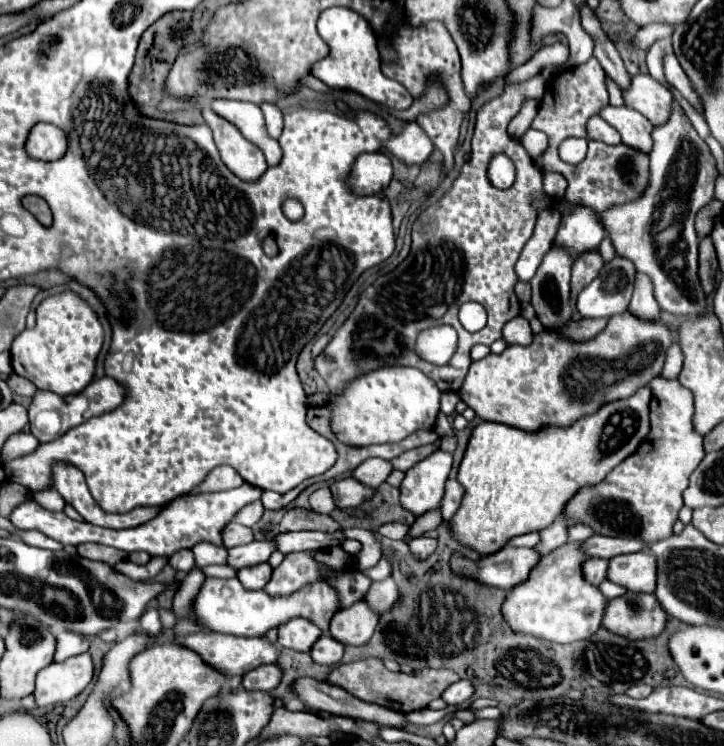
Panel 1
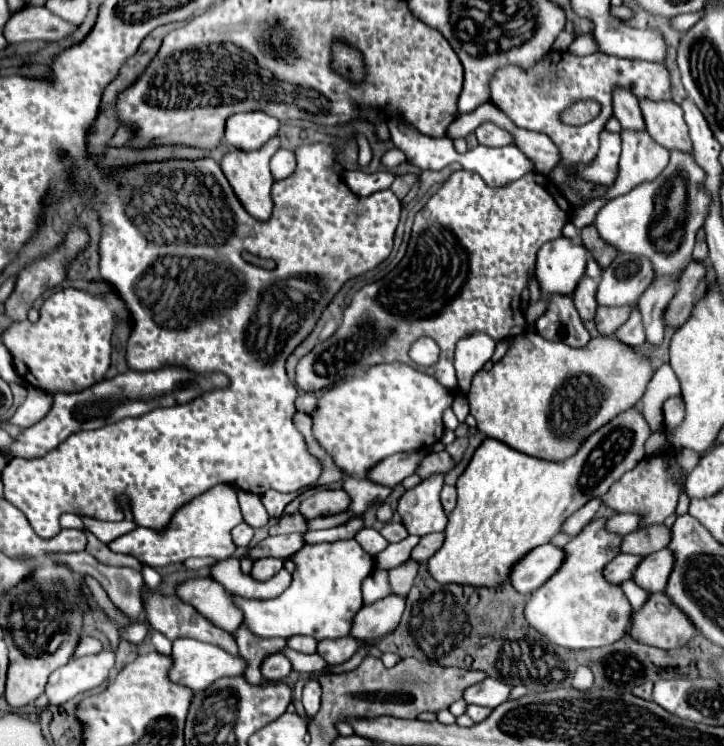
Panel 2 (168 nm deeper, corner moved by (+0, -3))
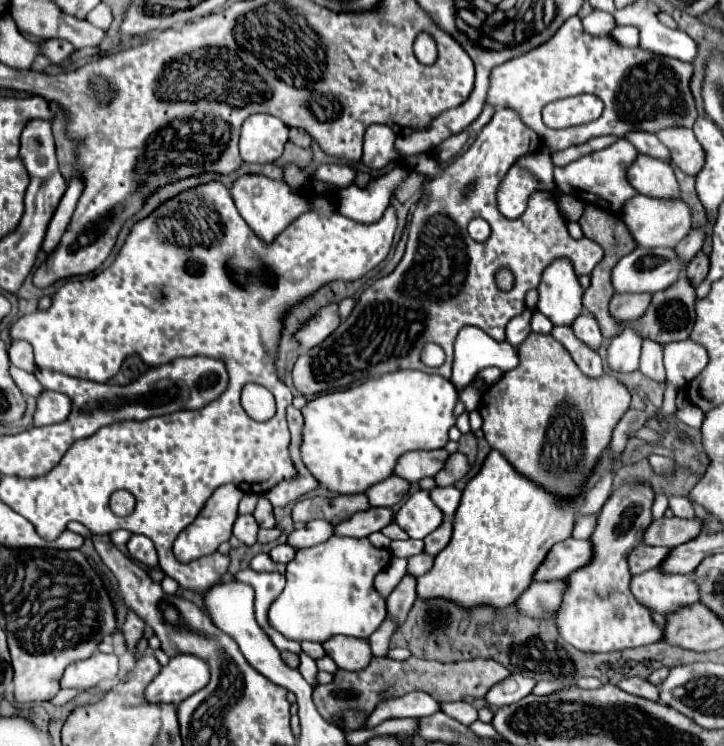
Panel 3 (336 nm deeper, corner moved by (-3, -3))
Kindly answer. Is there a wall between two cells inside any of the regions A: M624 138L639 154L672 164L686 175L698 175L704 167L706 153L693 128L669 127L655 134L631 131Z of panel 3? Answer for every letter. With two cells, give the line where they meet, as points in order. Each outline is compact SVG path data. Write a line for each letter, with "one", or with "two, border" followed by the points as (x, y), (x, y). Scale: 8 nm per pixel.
A: two, border (655, 133), (655, 136), (667, 148), (671, 163)

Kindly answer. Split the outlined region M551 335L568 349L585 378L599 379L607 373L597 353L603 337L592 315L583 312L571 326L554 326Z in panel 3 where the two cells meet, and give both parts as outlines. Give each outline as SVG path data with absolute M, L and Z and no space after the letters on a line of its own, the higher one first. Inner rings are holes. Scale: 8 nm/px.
M583 312L580 318L576 318L576 322L571 325L573 335L585 346L589 347L589 350L598 351L602 343L602 334L600 328L598 328L598 322L592 315Z
M554 326L551 335L568 349L570 356L585 378L599 379L601 375L607 373L599 353L589 350L588 346L583 345L573 335L571 326Z

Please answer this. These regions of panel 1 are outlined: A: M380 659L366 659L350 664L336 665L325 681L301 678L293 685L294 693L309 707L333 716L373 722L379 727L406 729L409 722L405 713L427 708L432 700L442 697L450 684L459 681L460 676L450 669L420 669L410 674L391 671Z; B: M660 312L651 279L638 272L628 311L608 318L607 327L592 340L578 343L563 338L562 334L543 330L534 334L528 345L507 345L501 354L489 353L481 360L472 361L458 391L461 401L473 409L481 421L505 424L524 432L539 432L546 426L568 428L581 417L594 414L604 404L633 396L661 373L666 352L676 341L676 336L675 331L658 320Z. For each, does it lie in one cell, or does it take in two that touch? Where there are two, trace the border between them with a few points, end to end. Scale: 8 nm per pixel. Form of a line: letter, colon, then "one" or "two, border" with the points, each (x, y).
A: two, border (325, 681), (342, 687), (349, 694), (359, 699), (404, 713)
B: two, border (628, 312), (631, 312), (640, 319), (657, 320)

